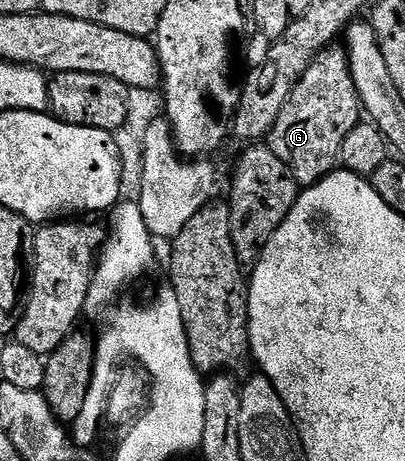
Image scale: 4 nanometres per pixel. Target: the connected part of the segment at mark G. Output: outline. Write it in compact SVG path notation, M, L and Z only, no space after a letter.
M332 45L321 50L295 85L279 119L269 130L267 146L289 166L298 184L318 183L338 166L347 133L362 119L363 108L351 77L349 52L344 46Z

